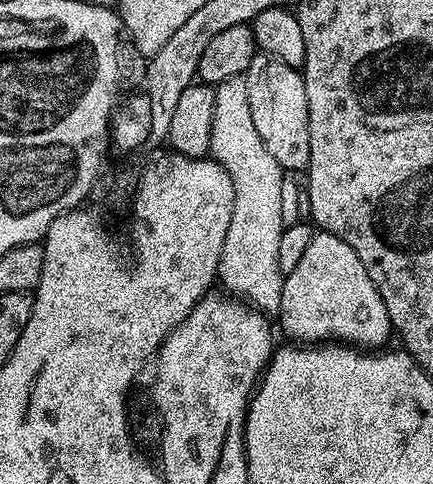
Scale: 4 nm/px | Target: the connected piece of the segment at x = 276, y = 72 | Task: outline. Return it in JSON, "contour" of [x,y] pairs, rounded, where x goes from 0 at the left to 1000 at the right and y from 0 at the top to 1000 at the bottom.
{"contour":[[[591,110],[561,161],[568,167],[568,190],[575,192],[584,258],[614,308],[658,353],[707,351],[714,337],[714,246],[707,161],[697,149],[640,126],[626,114]]]}

